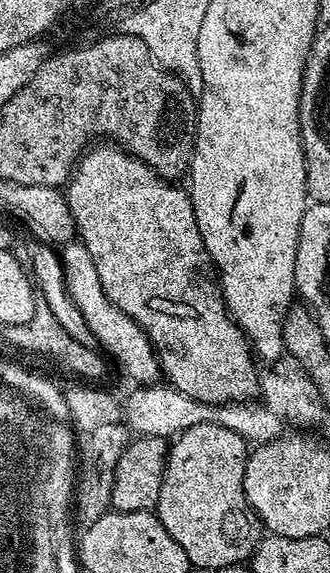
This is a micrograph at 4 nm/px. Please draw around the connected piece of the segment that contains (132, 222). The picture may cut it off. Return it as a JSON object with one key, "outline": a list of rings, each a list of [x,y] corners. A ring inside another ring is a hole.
{"outline":[[[111,140],[101,141],[81,154],[79,162],[72,169],[72,177],[66,183],[66,197],[72,213],[75,233],[78,235],[79,241],[84,242],[86,248],[90,248],[90,256],[94,256],[94,268],[98,268],[98,280],[102,284],[104,295],[115,306],[122,308],[122,312],[126,312],[126,316],[133,318],[146,332],[146,336],[152,342],[152,348],[156,352],[156,358],[160,361],[163,377],[165,379],[168,377],[166,382],[169,387],[180,393],[185,393],[193,400],[210,405],[224,405],[227,402],[246,402],[255,399],[260,389],[257,359],[254,357],[254,351],[248,339],[245,338],[243,330],[237,326],[224,305],[224,295],[220,292],[217,279],[212,275],[214,270],[212,259],[208,257],[206,248],[202,244],[202,232],[198,232],[198,220],[194,216],[189,191],[187,189],[179,190],[176,186],[179,185],[173,184],[169,179],[157,178],[156,173],[145,162],[135,158],[124,147],[116,145]]]}

